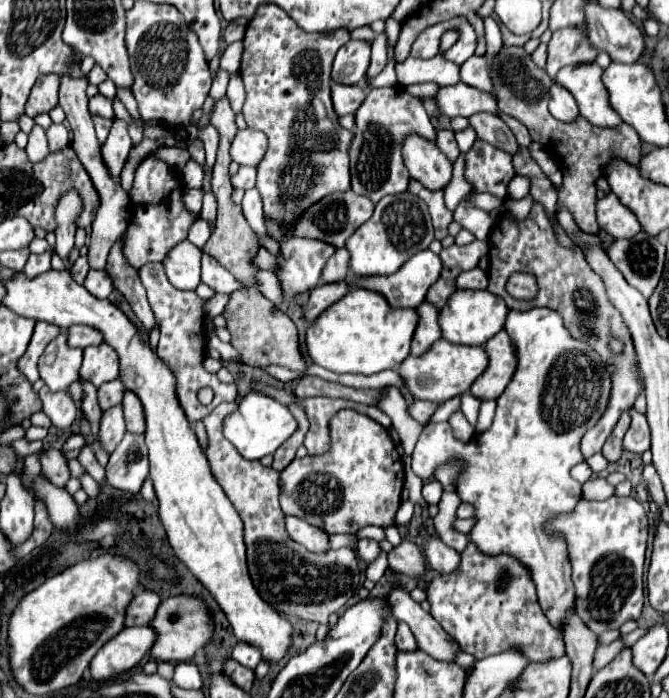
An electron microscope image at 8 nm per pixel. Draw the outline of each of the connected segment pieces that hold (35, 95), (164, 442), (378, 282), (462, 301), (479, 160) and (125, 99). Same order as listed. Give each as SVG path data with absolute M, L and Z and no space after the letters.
M55 73L41 75L31 89L31 95L25 105L25 113L29 117L35 117L39 113L51 111L57 105L57 89L59 89L59 75Z
M51 269L37 279L27 279L25 273L17 273L11 281L5 283L5 289L5 305L17 315L35 321L47 321L61 329L77 323L95 327L101 331L103 341L117 349L121 359L119 379L143 403L147 425L145 445L149 447L149 475L157 495L159 517L175 555L221 605L235 637L247 645L257 647L261 651L261 659L269 665L281 661L291 649L293 625L281 611L261 599L249 577L243 523L223 493L221 485L213 477L207 455L185 417L185 411L177 399L177 379L173 371L165 367L159 355L155 355L151 349L149 341L141 337L137 327L119 307L115 307L109 299L93 297L83 285L71 279L69 271Z
M425 249L409 263L401 267L401 271L395 271L393 275L377 275L377 279L357 279L357 275L347 275L345 281L357 283L359 287L379 291L387 297L389 303L395 307L419 307L427 295L427 289L437 281L441 275L441 259L433 251Z
M457 289L439 313L439 327L443 331L443 339L447 339L449 343L485 345L491 337L495 337L505 327L507 313L509 313L509 309L507 309L505 301L487 289L483 289L483 291Z
M475 141L465 155L465 181L473 191L487 191L507 199L507 185L515 177L511 155L485 141Z
M117 87L117 99L127 107L127 111L131 113L131 117L139 119L139 115L137 115L137 105L135 105L135 101L133 101L131 91L127 91L127 87Z

